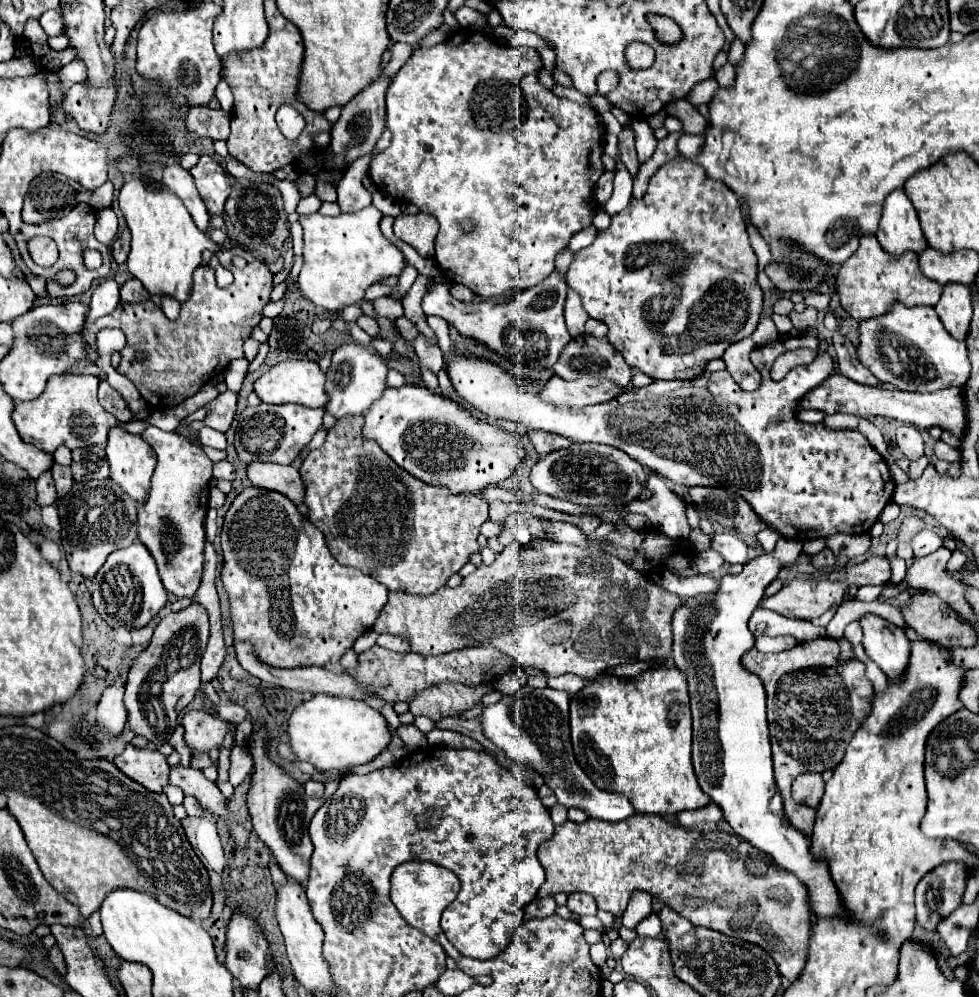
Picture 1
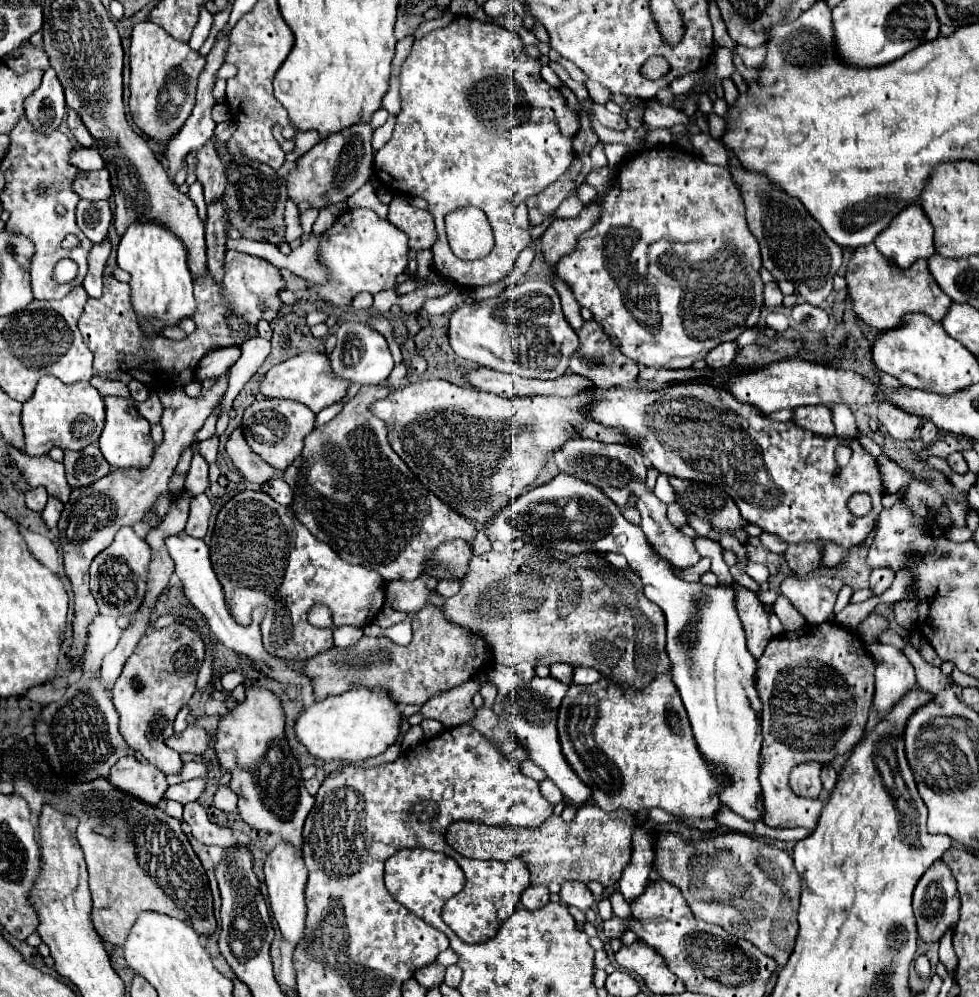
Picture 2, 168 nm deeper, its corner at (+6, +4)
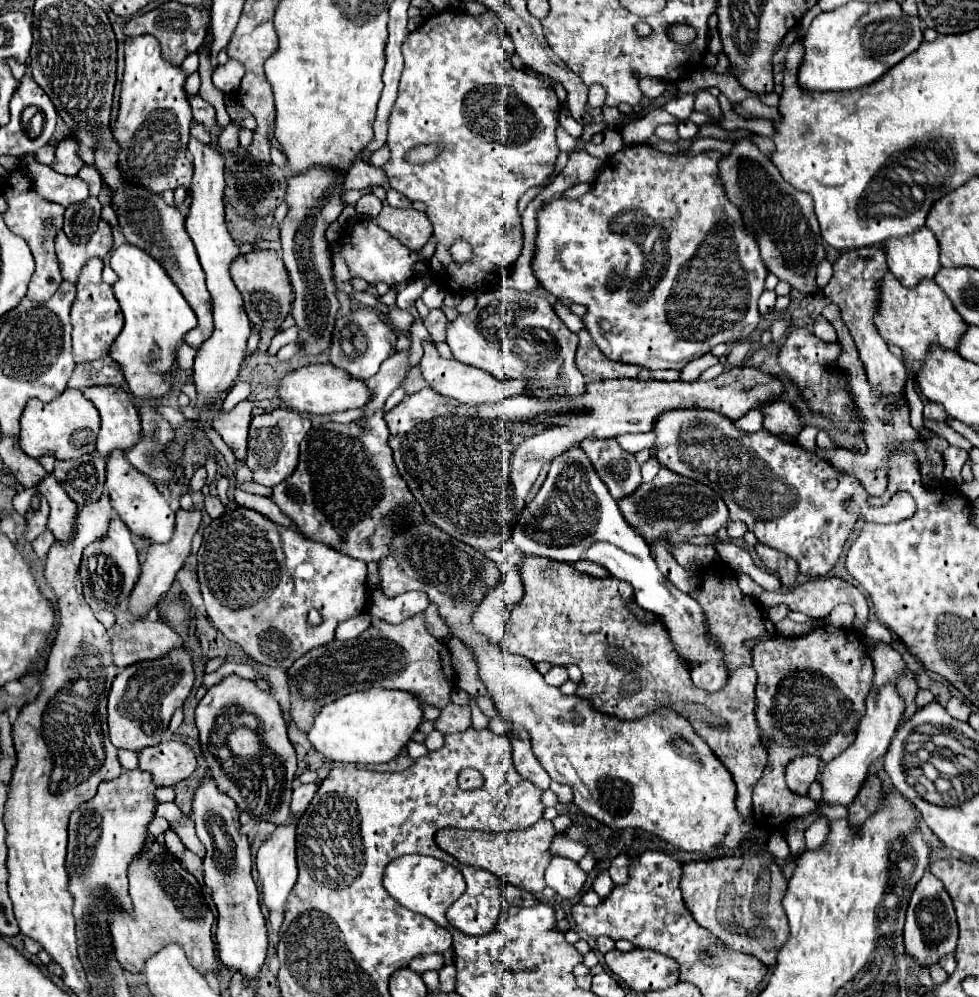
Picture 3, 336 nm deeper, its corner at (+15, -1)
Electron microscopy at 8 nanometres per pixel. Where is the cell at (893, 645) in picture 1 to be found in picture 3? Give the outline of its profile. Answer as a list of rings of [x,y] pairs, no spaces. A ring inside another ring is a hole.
[[[886,683],[880,689],[870,691],[870,695],[866,699],[866,713],[860,719],[856,741],[840,757],[826,763],[820,777],[818,777],[818,781],[820,781],[822,789],[824,789],[824,797],[822,797],[824,801],[840,803],[840,805],[850,805],[854,801],[862,781],[866,779],[870,763],[880,759],[886,753],[888,741],[892,739],[892,733],[896,733],[896,727],[898,727],[898,723],[900,723],[900,719],[904,715],[904,709],[906,709],[904,699],[898,693],[894,683]]]

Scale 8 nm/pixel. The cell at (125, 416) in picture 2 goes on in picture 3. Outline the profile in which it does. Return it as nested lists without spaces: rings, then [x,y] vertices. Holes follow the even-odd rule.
[[[88,387],[84,391],[84,397],[88,397],[94,407],[100,411],[100,431],[96,437],[96,451],[102,457],[110,457],[114,451],[126,453],[128,449],[132,449],[140,437],[142,437],[142,427],[140,427],[140,415],[132,403],[130,393],[126,393],[122,387]]]

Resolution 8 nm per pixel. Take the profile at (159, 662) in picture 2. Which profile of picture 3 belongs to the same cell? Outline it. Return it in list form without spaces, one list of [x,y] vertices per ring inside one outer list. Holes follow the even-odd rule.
[[[174,647],[164,657],[140,661],[120,669],[108,695],[108,727],[112,745],[140,753],[144,747],[160,743],[162,733],[168,729],[170,717],[178,707],[182,707],[192,691],[192,685],[192,657],[184,647]]]

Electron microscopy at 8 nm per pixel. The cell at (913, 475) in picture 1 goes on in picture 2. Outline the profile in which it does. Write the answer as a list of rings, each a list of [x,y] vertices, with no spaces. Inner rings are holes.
[[[925,420],[923,428],[921,428],[921,438],[925,442],[933,442],[933,440],[937,440],[937,436],[939,436],[939,428],[931,420]]]

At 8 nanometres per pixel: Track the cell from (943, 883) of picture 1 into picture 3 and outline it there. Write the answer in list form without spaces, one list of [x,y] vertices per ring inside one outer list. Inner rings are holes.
[[[930,871],[918,881],[906,911],[906,925],[904,925],[904,945],[906,953],[922,967],[930,967],[938,963],[938,959],[946,953],[954,953],[958,941],[958,925],[956,913],[952,907],[952,899],[944,889],[942,881],[936,879]]]

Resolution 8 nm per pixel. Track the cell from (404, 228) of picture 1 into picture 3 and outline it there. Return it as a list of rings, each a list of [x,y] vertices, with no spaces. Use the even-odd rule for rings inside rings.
[[[386,205],[374,221],[412,251],[420,251],[432,237],[432,225],[428,217],[412,207],[396,209]]]

